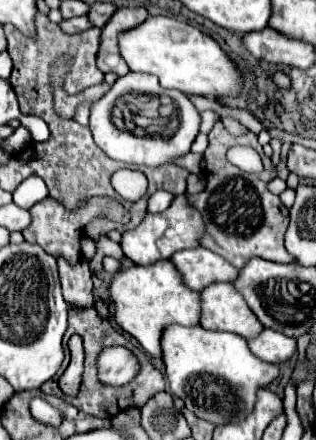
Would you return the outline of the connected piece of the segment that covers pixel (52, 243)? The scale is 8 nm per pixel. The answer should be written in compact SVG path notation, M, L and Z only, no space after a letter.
M44 198L42 202L38 202L30 208L30 214L32 214L32 224L22 230L24 238L28 242L40 244L48 254L64 256L72 262L76 262L76 258L80 258L80 236L82 236L84 226L90 220L94 220L98 216L106 216L106 218L116 220L116 222L128 222L128 218L130 218L130 214L112 198L88 198L76 210L68 210L64 204L56 202L54 198Z

